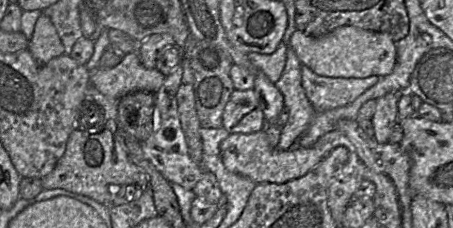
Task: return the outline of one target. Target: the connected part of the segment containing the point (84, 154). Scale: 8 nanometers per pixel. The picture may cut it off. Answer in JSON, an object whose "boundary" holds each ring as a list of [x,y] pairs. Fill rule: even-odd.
{"boundary":[[[91,86],[88,94],[105,109],[108,120],[105,120],[103,130],[96,134],[75,129],[70,134],[65,153],[54,170],[42,179],[42,186],[44,190],[63,189],[111,206],[117,191],[126,186],[146,189],[149,187],[149,179],[141,168],[130,161],[126,151],[118,142],[118,134],[116,134],[118,100],[104,96]]]}

